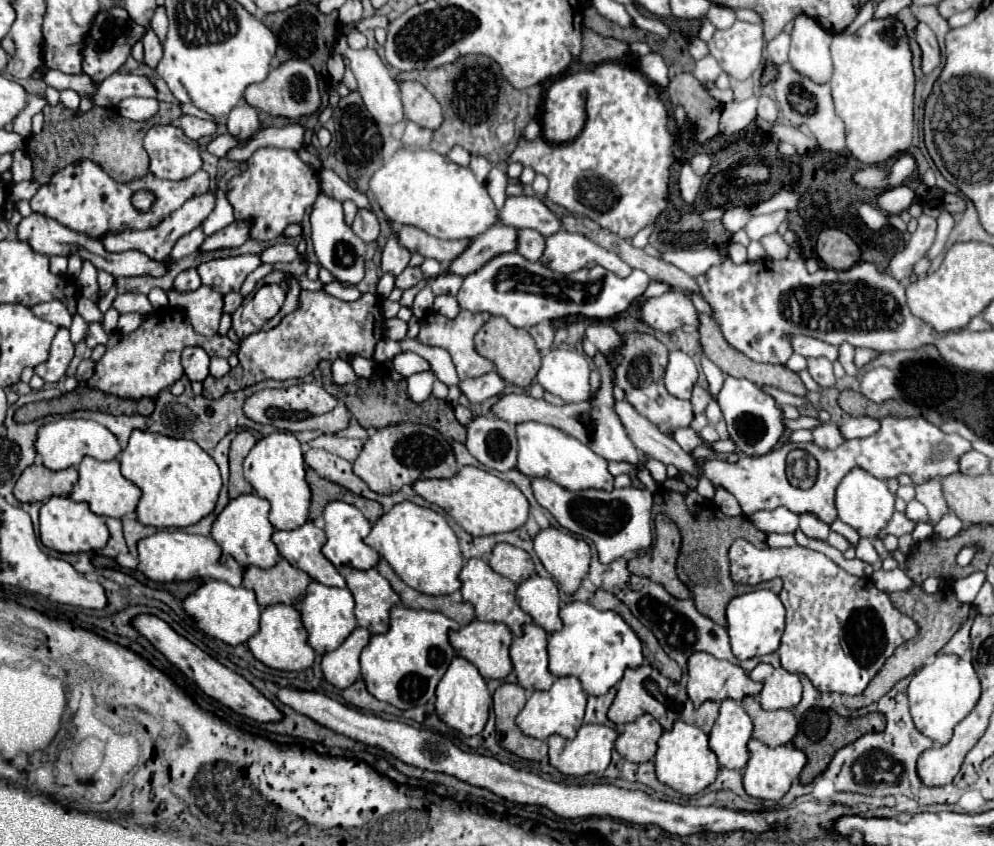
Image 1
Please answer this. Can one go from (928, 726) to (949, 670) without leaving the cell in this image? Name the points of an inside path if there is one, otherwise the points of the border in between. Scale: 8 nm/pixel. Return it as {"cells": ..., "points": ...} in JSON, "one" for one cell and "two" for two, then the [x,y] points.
{"cells":"one","points":[[931,726]]}

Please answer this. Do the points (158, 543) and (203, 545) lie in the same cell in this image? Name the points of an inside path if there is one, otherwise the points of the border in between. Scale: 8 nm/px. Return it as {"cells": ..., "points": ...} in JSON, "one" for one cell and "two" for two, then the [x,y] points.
{"cells":"one","points":[[169,543],[199,549]]}

